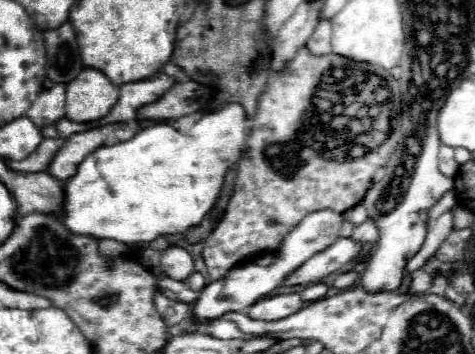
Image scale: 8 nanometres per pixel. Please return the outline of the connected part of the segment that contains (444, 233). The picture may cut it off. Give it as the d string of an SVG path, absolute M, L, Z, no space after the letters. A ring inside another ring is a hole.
M450 190L450 192L446 192L446 194L440 198L438 204L434 204L434 206L426 212L428 236L426 236L426 242L424 242L424 246L420 248L420 252L408 262L406 272L420 270L420 268L436 254L436 250L440 248L440 244L450 236L450 232L454 230L454 226L452 226L452 214L454 214L456 204L458 204L456 194L454 194L454 190Z

